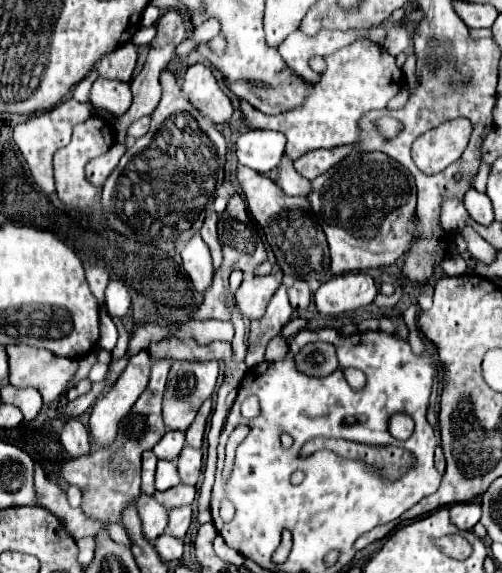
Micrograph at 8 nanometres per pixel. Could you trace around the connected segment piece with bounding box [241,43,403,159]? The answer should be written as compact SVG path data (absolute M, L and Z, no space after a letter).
M351 43L343 47L343 51L325 57L325 61L327 69L321 75L321 83L313 85L305 103L293 111L265 115L241 101L241 111L249 127L273 129L287 137L287 155L291 159L299 159L313 149L333 149L357 143L361 139L361 117L373 109L385 109L387 99L393 99L403 87L403 73L395 65L395 57L375 43Z

